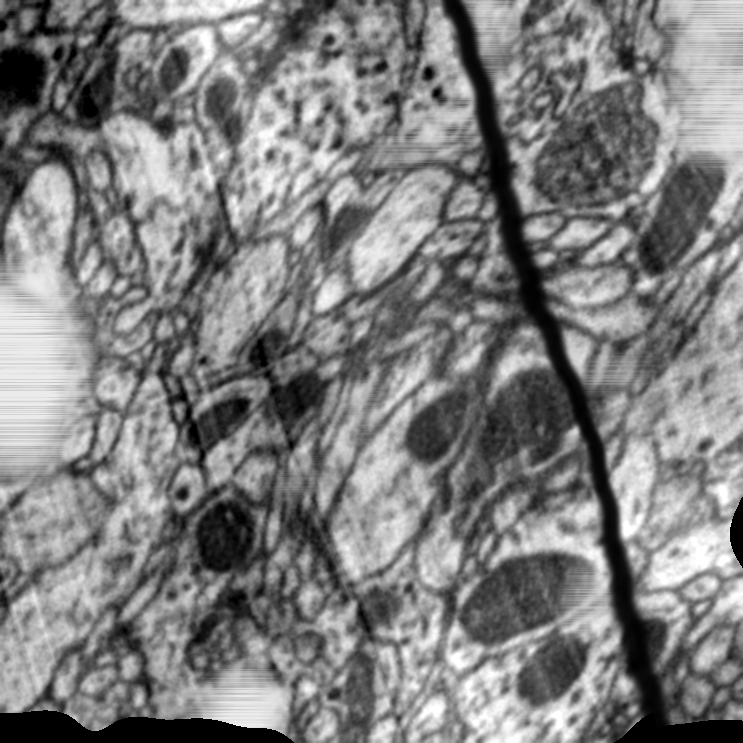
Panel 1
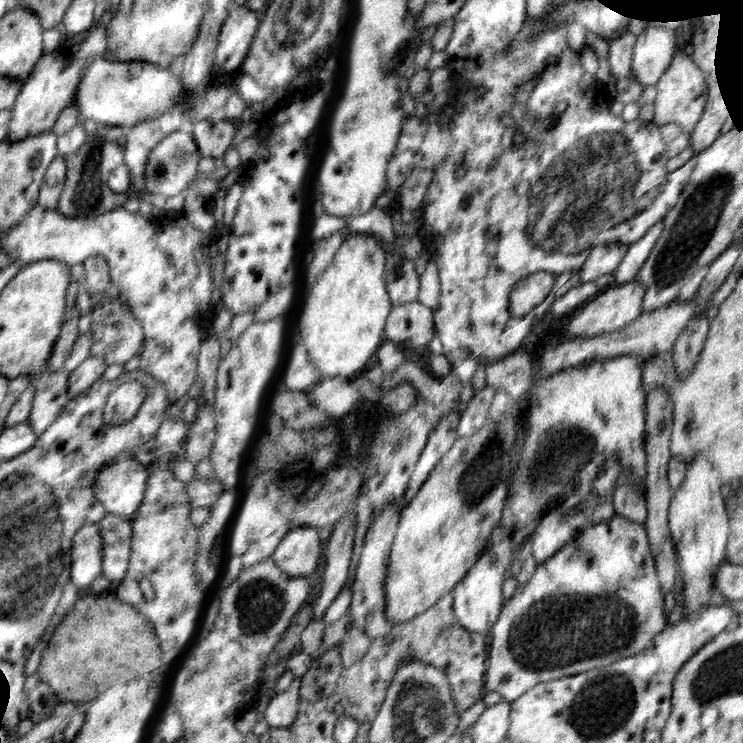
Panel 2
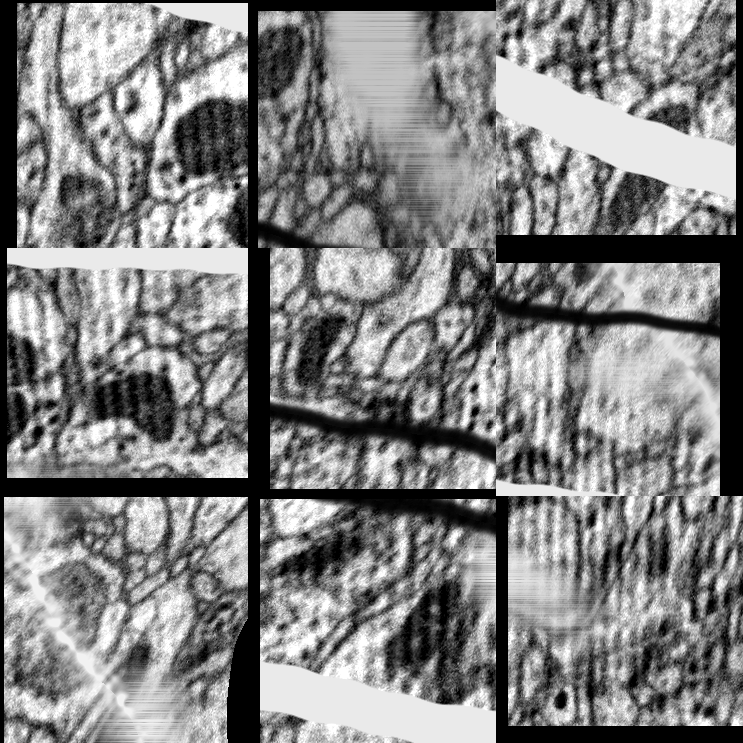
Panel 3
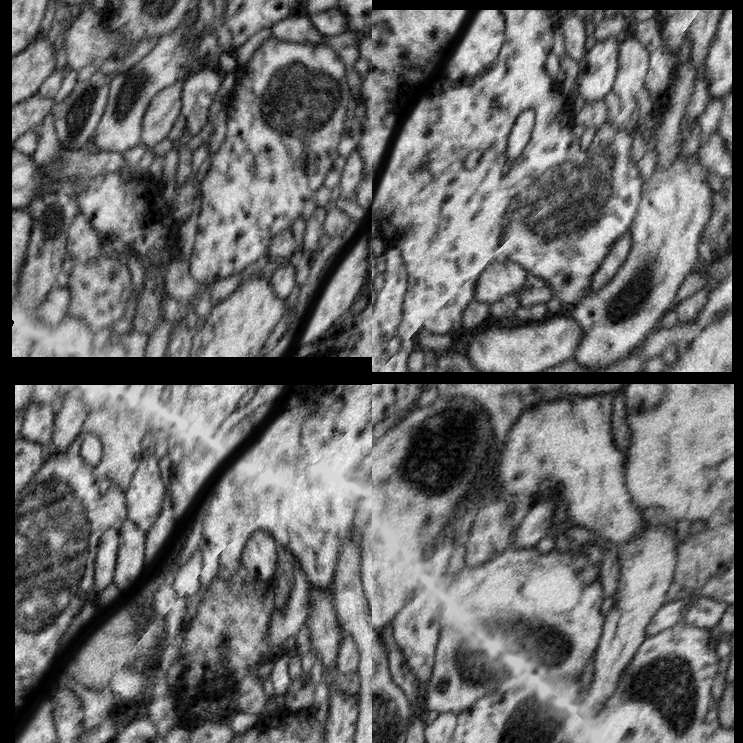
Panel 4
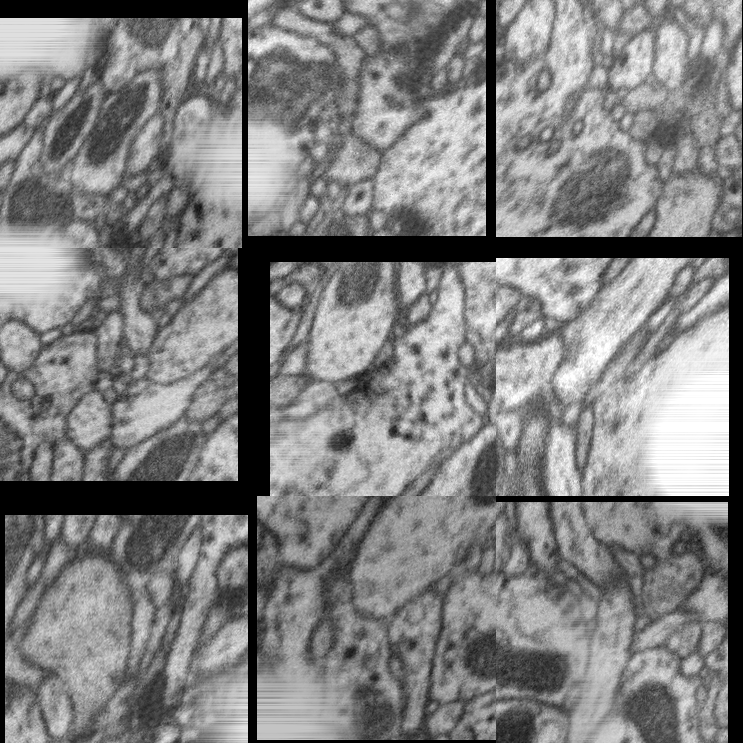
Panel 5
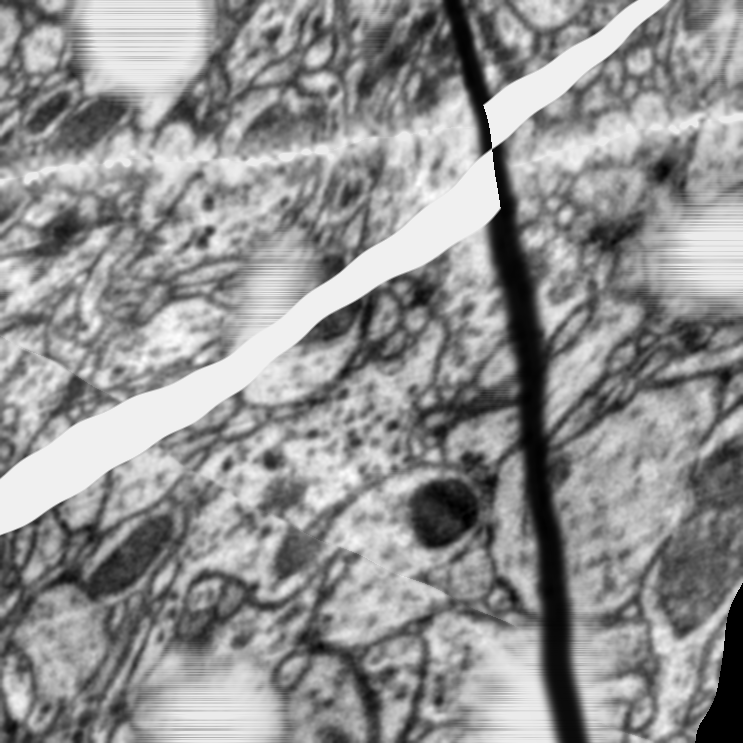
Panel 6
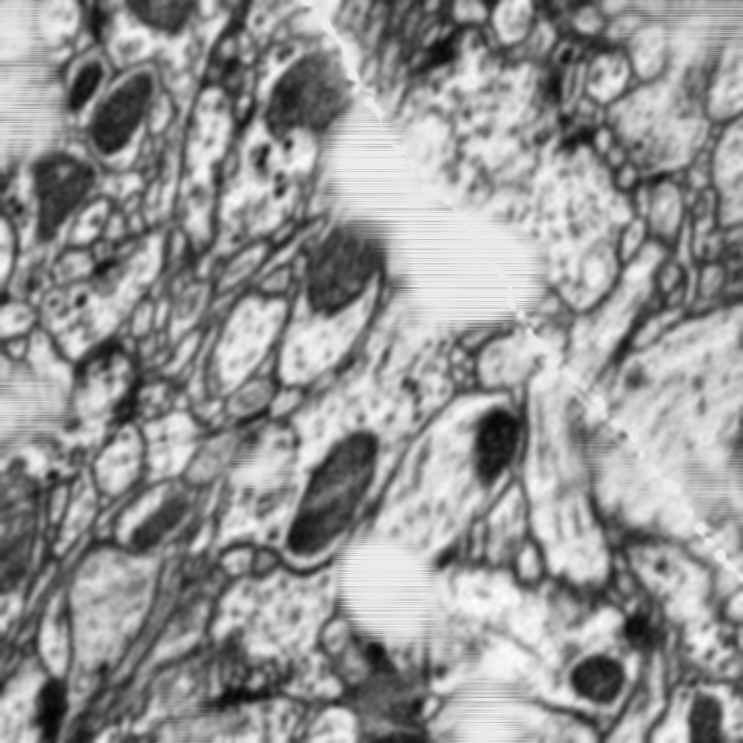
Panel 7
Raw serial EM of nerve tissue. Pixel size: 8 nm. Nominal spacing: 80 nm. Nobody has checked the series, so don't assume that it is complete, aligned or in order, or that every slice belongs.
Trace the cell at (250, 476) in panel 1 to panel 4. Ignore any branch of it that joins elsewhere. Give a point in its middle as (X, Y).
(261, 555)

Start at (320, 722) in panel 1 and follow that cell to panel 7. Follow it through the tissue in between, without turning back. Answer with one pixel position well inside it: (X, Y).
(340, 727)

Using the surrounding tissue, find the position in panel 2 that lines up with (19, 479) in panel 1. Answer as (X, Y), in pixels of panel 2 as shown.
(36, 604)

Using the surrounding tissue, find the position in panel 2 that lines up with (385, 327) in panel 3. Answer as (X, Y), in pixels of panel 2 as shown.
(149, 139)

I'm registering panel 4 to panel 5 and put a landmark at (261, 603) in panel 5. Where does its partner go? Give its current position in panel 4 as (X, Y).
(295, 617)

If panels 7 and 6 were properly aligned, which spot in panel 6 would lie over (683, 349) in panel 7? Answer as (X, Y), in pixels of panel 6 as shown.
(619, 431)

